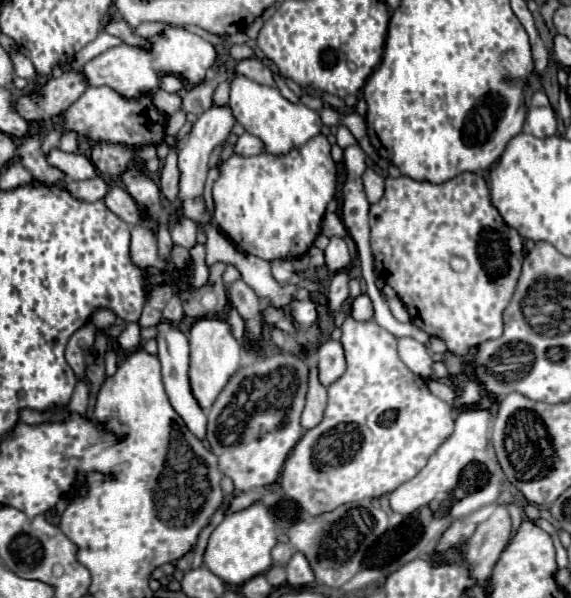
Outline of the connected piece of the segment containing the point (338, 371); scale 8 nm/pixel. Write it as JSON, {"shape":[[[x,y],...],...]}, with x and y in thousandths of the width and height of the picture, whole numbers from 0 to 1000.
{"shape":[[[573,569],[555,585],[555,612],[559,612],[559,632],[566,645],[576,645],[604,622],[604,595],[601,579],[590,569]]]}

